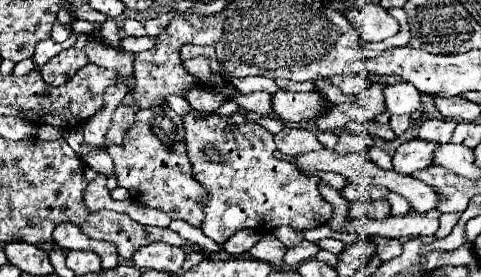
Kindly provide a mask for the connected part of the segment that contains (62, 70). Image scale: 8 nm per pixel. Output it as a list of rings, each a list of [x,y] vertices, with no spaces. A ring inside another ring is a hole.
[[[81,33],[71,49],[61,51],[41,67],[41,75],[47,85],[61,85],[67,77],[73,77],[79,67],[95,63],[117,71],[119,77],[129,77],[133,71],[133,59],[133,53],[113,49],[111,45],[103,45],[97,37]]]

